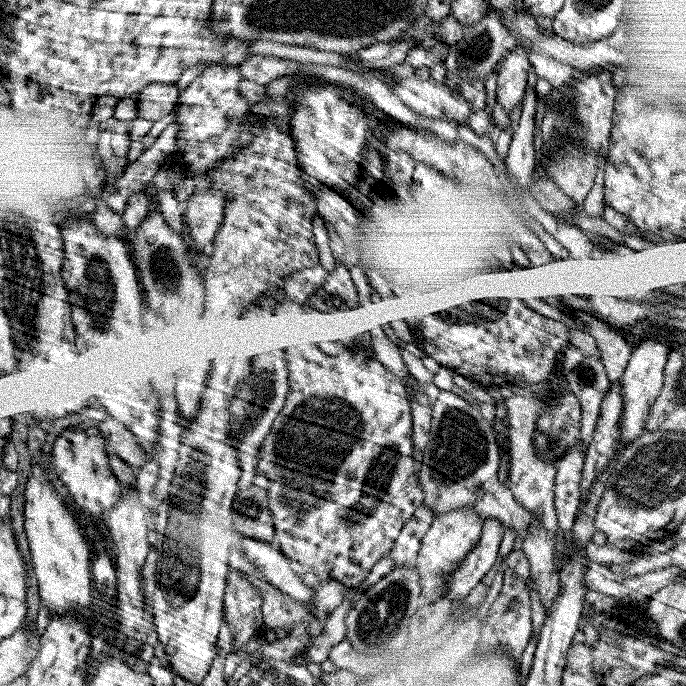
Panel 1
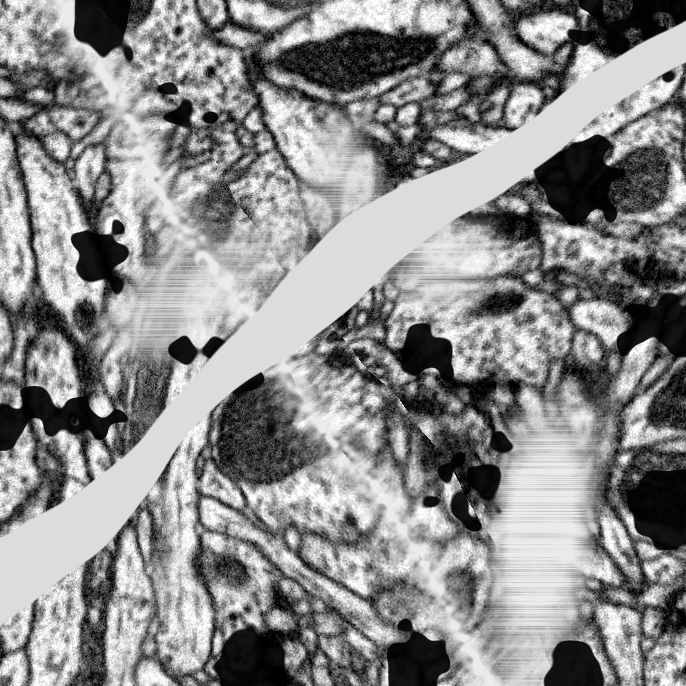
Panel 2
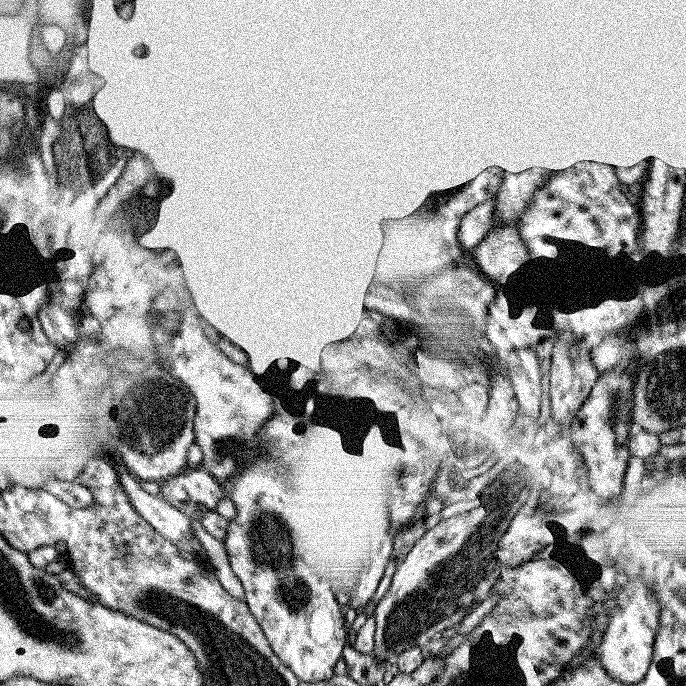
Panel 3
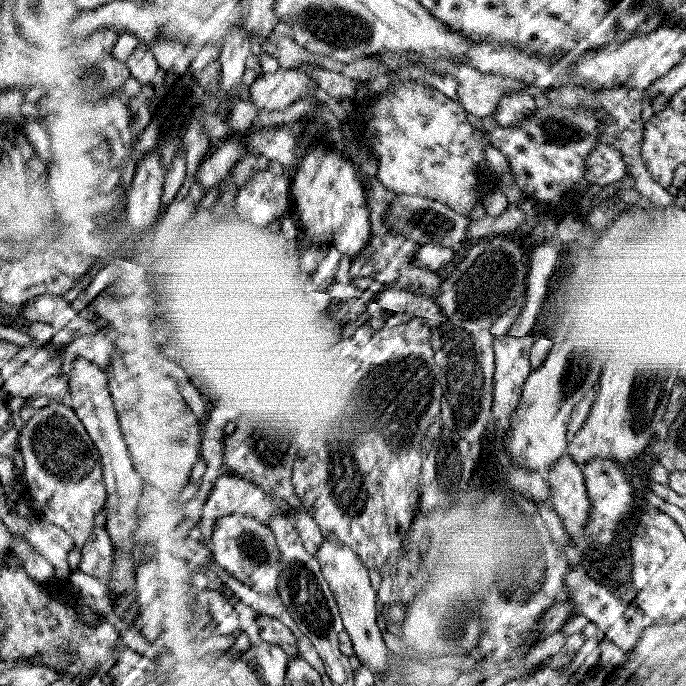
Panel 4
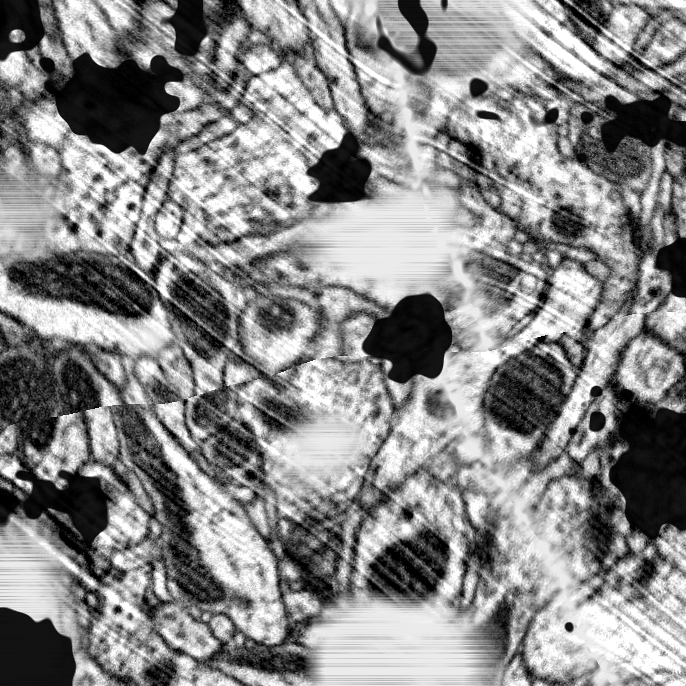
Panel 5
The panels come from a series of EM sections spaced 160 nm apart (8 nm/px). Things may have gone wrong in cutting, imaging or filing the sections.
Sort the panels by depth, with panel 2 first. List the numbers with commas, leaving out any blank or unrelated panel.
2, 1, 4, 5, 3

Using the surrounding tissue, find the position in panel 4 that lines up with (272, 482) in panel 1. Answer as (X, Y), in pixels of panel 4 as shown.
(430, 436)

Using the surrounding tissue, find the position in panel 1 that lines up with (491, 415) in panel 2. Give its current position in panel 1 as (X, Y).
(498, 401)

